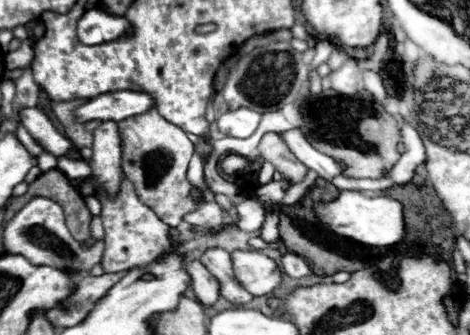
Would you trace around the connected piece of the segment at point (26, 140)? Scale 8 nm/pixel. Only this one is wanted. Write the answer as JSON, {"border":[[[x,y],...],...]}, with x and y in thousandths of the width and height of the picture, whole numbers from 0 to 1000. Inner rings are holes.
{"border":[[[38,367],[38,379],[34,379],[34,403],[38,403],[38,421],[64,451],[64,463],[81,469],[81,463],[89,457],[89,439],[81,439],[81,433],[72,427],[72,409],[47,379],[47,367]]]}

